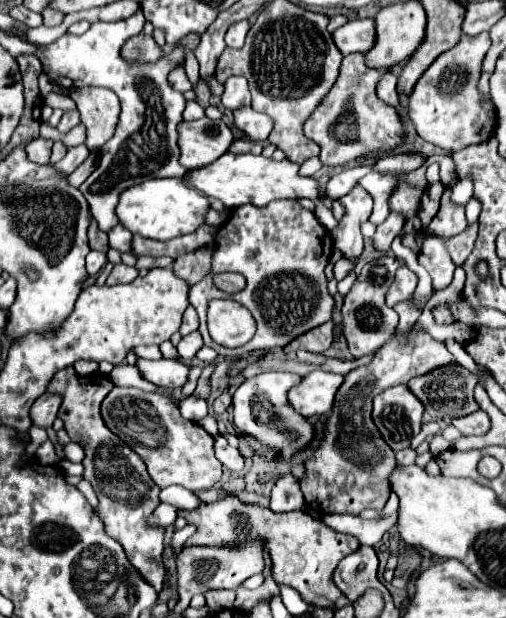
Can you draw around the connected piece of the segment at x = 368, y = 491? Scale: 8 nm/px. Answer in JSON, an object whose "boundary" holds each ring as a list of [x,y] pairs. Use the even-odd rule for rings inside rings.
{"boundary":[[[413,326],[407,334],[395,334],[383,348],[377,350],[373,362],[351,370],[335,396],[333,416],[327,422],[327,432],[315,458],[305,464],[307,478],[301,480],[301,492],[307,506],[315,512],[353,514],[365,508],[383,510],[389,500],[389,474],[395,468],[395,452],[381,438],[371,410],[373,398],[397,384],[407,384],[413,376],[427,374],[433,368],[455,362],[443,342],[433,340],[427,332]]]}

